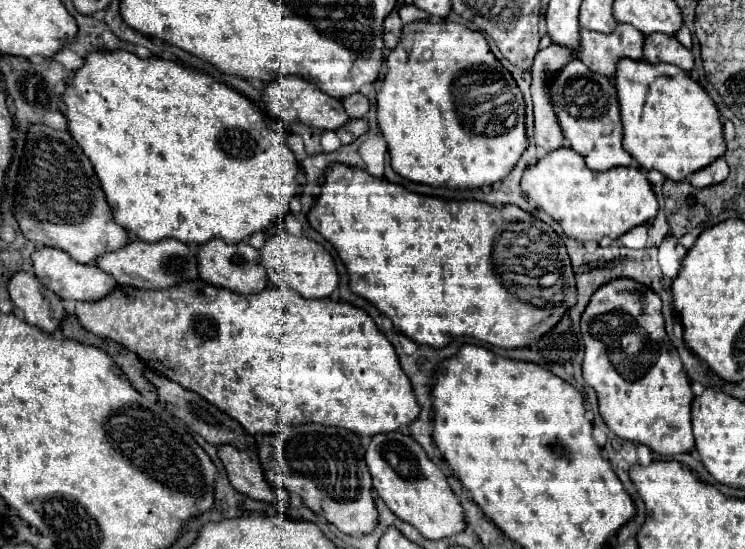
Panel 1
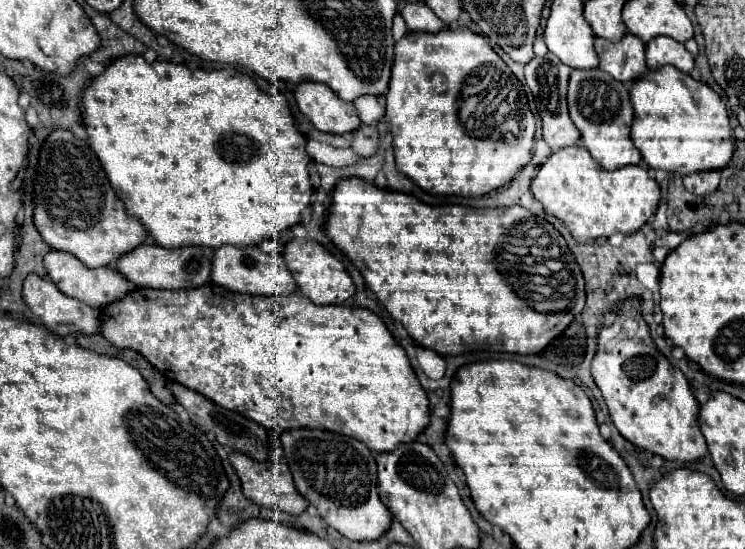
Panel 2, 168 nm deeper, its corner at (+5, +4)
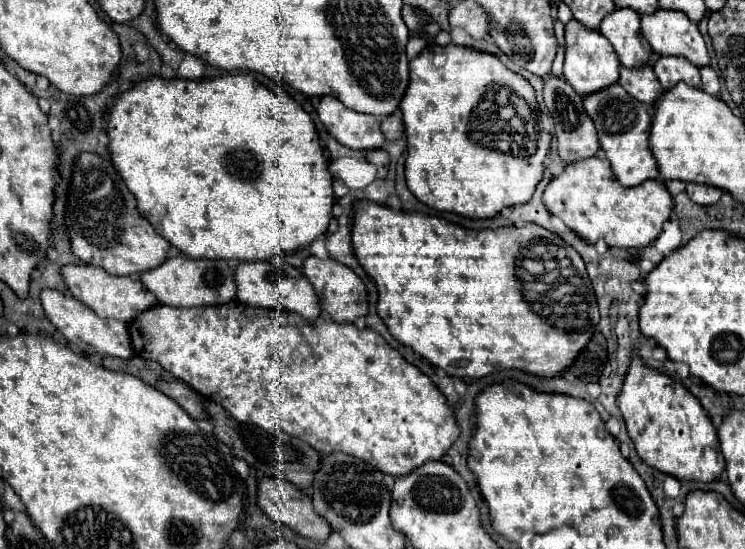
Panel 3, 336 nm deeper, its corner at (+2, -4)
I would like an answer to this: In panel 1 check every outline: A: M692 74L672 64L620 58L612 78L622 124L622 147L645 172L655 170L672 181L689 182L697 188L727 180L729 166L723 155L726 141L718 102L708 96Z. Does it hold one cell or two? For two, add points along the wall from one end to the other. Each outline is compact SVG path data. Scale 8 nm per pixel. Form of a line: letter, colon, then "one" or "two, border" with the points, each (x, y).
A: two, border (722, 157), (716, 157), (707, 165), (696, 170), (689, 178)

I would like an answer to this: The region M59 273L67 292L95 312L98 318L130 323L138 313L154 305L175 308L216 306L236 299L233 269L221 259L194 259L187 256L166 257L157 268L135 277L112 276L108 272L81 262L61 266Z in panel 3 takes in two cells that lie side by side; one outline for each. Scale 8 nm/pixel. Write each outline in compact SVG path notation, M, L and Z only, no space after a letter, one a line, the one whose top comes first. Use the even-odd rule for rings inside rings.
M187 256L166 257L157 268L145 270L139 274L140 282L145 288L152 292L159 304L175 306L175 308L190 308L195 306L216 306L227 304L236 299L236 287L233 275L233 269L229 268L228 261L221 259L194 259Z
M81 262L61 266L59 273L65 282L69 295L88 306L98 318L111 318L130 323L138 313L142 313L159 303L156 296L142 285L138 276L112 276L101 268Z

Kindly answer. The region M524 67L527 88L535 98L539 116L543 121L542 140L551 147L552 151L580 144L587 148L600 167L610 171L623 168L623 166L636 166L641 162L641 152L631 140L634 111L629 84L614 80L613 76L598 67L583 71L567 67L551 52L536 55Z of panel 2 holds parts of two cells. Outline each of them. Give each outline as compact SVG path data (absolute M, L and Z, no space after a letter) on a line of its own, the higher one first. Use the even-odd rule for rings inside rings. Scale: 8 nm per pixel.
M551 52L545 55L536 55L524 67L524 78L526 78L527 88L535 98L539 116L541 116L541 120L543 121L542 140L551 147L552 151L578 145L580 143L581 132L576 129L573 120L570 118L567 101L568 84L572 68L563 64Z
M598 67L583 71L572 69L567 101L570 118L581 132L579 144L587 148L600 167L612 171L641 162L641 152L631 140L634 111L629 84L614 80Z

